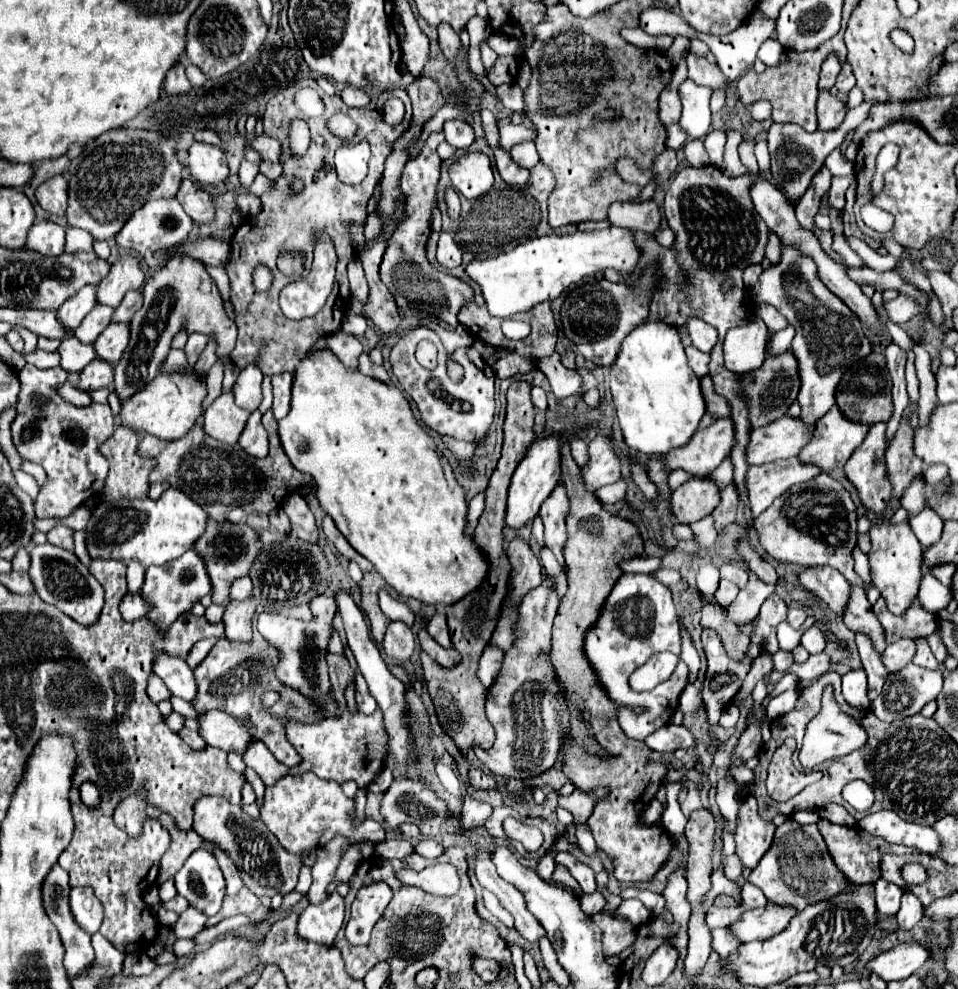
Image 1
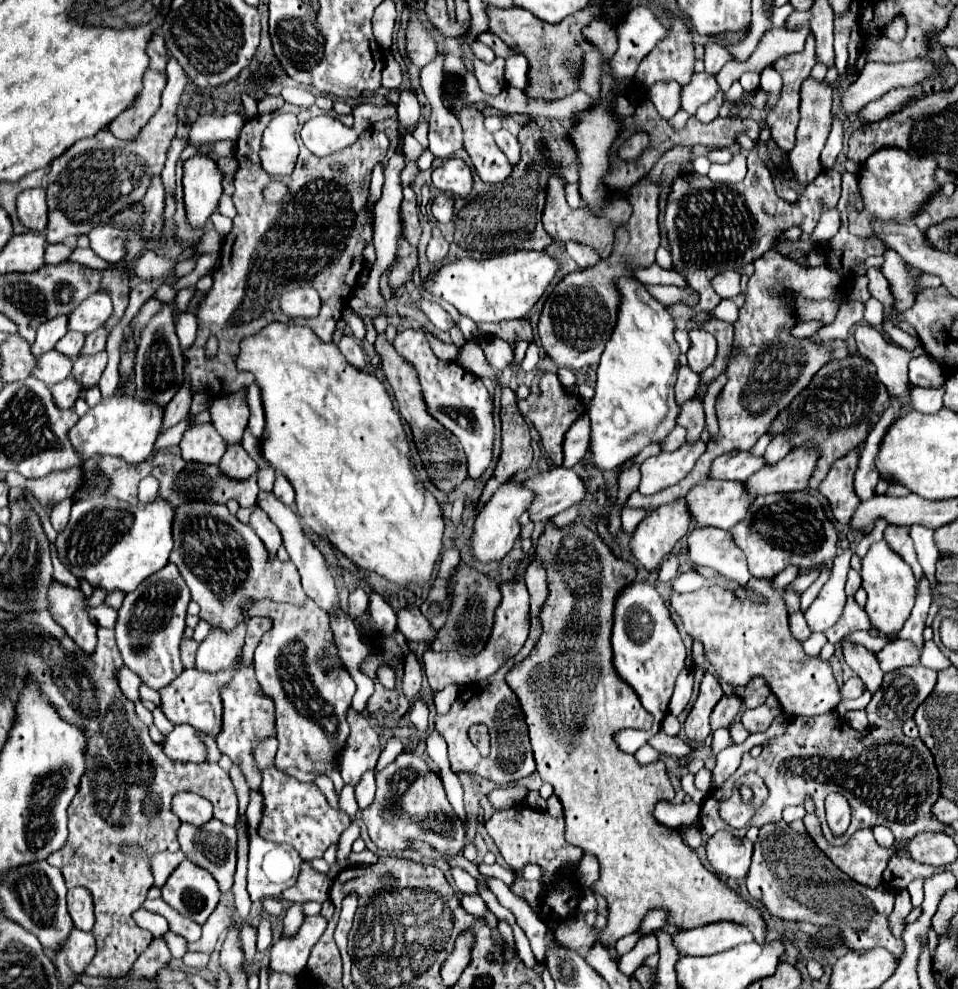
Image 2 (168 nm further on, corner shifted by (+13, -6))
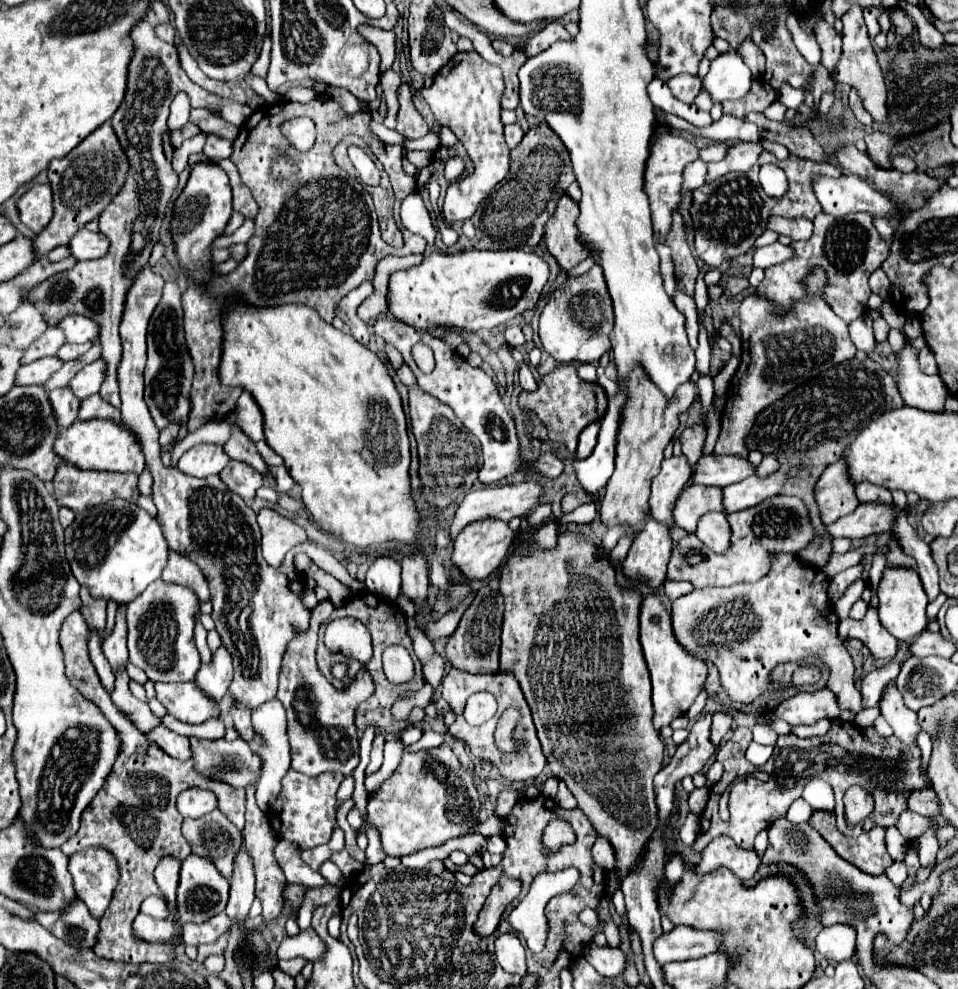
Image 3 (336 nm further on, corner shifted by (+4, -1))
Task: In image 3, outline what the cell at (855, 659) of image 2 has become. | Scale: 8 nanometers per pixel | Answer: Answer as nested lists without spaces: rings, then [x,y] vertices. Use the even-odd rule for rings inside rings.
[[[890,684],[880,702],[878,702],[880,714],[886,718],[886,722],[892,726],[894,734],[902,740],[902,742],[916,742],[916,734],[920,730],[920,724],[916,720],[916,712],[908,710],[902,702],[902,694]]]

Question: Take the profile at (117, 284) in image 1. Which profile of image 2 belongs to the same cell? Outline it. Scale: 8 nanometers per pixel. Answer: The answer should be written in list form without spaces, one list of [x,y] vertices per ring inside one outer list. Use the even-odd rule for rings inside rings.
[[[95,293],[89,299],[85,299],[71,315],[67,321],[67,327],[71,331],[89,335],[91,331],[103,327],[103,323],[107,321],[107,317],[111,315],[113,307],[111,307],[111,299],[107,295]]]

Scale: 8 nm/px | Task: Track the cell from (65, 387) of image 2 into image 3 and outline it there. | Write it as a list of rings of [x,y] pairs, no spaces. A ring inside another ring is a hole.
[[[70,386],[52,390],[48,394],[48,398],[52,400],[52,408],[56,408],[56,418],[58,418],[58,422],[60,422],[62,428],[68,428],[70,424],[76,422],[80,400],[72,394]]]

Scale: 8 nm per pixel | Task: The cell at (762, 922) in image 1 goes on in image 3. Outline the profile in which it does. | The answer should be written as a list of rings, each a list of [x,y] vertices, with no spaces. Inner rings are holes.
[[[676,926],[672,932],[662,934],[656,940],[654,956],[660,964],[700,958],[704,954],[716,952],[724,942],[720,930],[698,930],[692,926]]]

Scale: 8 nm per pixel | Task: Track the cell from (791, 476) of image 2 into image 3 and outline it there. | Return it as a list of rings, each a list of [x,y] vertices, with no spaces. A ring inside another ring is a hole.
[[[776,470],[774,474],[766,476],[766,478],[760,478],[758,474],[752,474],[750,478],[742,480],[742,482],[736,482],[732,486],[726,486],[724,488],[724,508],[726,512],[738,512],[738,510],[746,510],[746,508],[752,508],[756,506],[758,502],[770,498],[770,496],[776,496],[784,482],[788,482],[788,472],[782,472],[782,470]]]

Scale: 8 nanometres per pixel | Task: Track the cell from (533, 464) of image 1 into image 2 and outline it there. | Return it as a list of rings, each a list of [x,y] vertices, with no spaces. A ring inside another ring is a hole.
[[[507,481],[503,487],[497,489],[497,493],[483,505],[479,515],[475,517],[475,523],[471,527],[471,555],[481,563],[501,561],[513,547],[515,539],[521,533],[521,525],[517,523],[517,517],[527,511],[527,507],[533,501],[533,495],[529,489],[521,489],[521,481]]]

